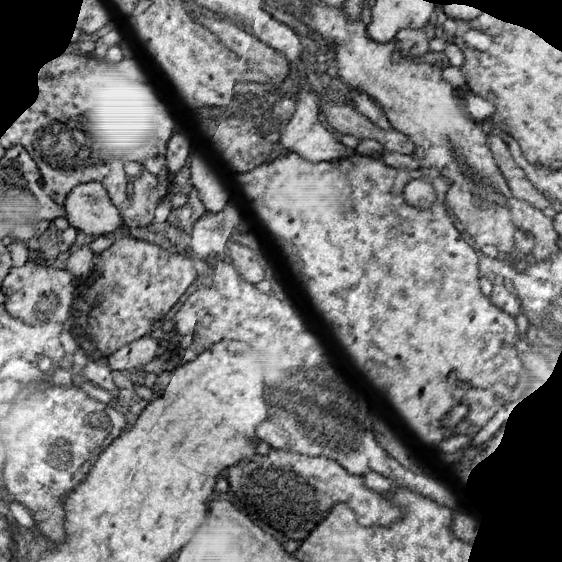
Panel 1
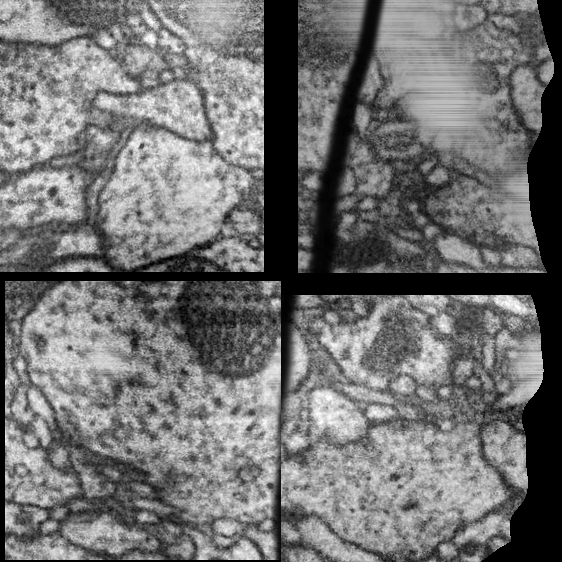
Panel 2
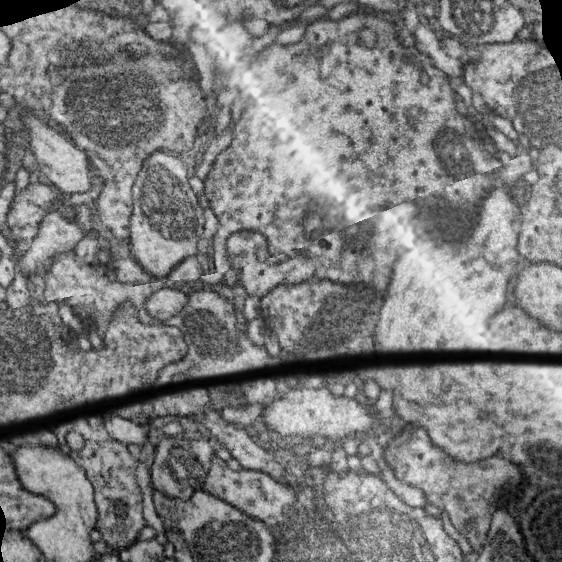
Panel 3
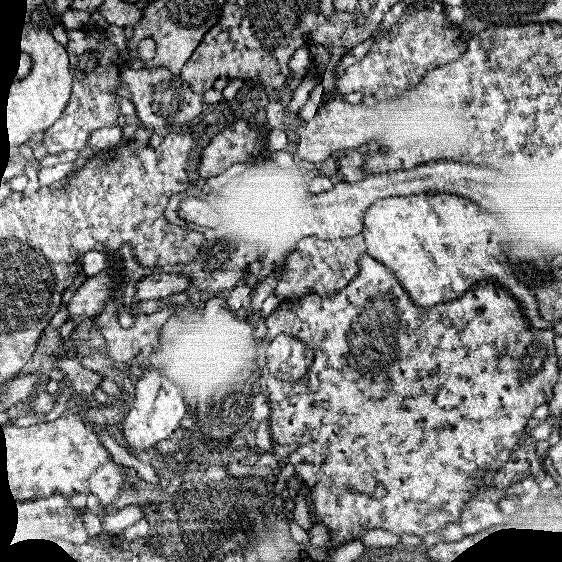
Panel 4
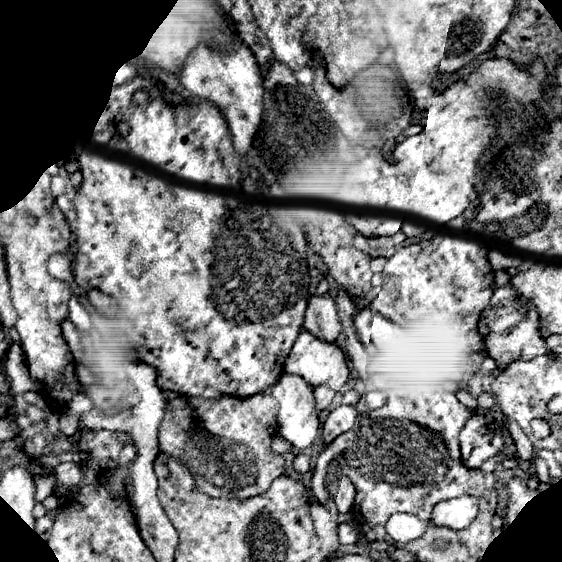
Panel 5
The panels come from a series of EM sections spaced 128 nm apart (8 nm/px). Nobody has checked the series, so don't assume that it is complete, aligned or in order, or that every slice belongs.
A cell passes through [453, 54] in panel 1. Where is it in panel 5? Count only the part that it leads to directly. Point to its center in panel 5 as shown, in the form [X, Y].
[5, 429]

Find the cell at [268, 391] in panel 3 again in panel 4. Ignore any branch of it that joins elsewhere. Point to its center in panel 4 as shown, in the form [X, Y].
[339, 127]

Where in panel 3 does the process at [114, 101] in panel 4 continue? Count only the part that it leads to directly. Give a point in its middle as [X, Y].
[109, 466]

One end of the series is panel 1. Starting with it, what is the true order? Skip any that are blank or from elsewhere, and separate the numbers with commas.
1, 5, 2, 4, 3

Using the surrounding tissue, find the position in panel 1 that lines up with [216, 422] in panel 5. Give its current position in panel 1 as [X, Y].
[237, 137]

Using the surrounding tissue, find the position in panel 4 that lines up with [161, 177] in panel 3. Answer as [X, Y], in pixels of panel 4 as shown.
[224, 443]

